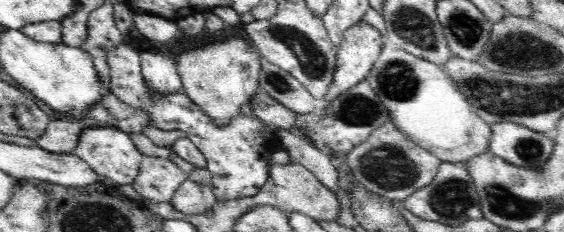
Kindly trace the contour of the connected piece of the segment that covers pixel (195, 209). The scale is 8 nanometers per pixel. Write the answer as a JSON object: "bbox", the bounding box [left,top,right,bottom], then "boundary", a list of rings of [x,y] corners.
{"bbox":[170,179,217,215],"boundary":[[[187,179],[179,184],[170,199],[172,209],[183,215],[201,215],[217,203],[210,184]]]}

